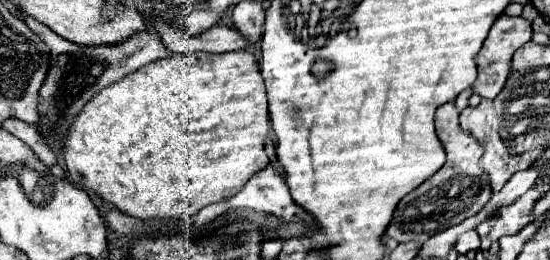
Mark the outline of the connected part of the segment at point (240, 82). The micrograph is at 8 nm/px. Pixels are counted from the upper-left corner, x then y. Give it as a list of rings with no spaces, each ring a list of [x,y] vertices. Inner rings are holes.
[[[235,51],[235,53],[223,53],[223,55],[211,55],[211,53],[189,53],[189,55],[169,55],[167,59],[159,59],[155,63],[149,63],[147,67],[141,67],[139,71],[133,71],[127,75],[127,79],[121,79],[119,83],[113,83],[111,87],[105,87],[95,99],[83,107],[79,113],[79,119],[75,119],[75,127],[71,127],[71,135],[67,135],[67,143],[63,149],[65,157],[65,171],[67,177],[73,183],[85,185],[89,191],[93,191],[101,201],[113,205],[115,209],[137,217],[137,219],[183,219],[189,215],[197,215],[205,205],[219,203],[225,199],[231,199],[237,191],[243,189],[247,179],[269,165],[269,157],[265,153],[265,137],[271,129],[269,121],[269,109],[267,109],[267,93],[265,83],[259,73],[259,65],[255,57],[247,51]]]

